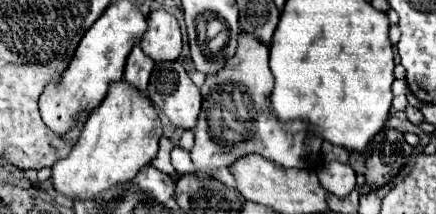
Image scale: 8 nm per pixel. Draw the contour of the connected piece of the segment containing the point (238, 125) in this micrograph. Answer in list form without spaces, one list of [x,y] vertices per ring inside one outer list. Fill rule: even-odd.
[[[239,34],[239,44],[235,56],[227,60],[227,64],[219,70],[219,74],[207,76],[201,92],[203,92],[203,108],[195,126],[195,146],[191,150],[191,158],[197,166],[197,176],[207,178],[209,170],[231,166],[231,162],[239,160],[247,154],[261,154],[267,160],[281,164],[283,168],[299,168],[307,166],[315,160],[315,168],[321,164],[319,148],[321,138],[311,136],[307,126],[301,120],[293,120],[289,124],[277,122],[279,118],[271,106],[271,90],[273,90],[273,74],[269,70],[269,48],[253,34]]]

